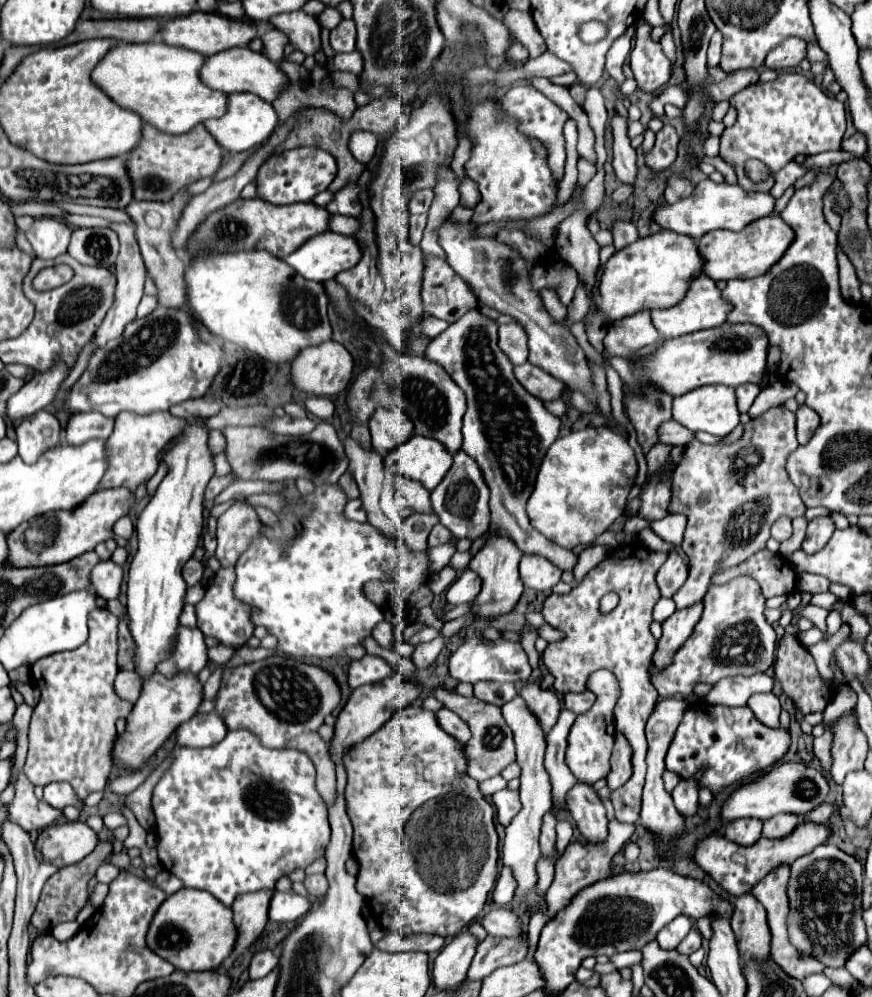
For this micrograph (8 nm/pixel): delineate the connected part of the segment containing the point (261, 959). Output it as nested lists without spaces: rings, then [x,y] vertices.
[[[262,950],[258,954],[254,954],[252,962],[250,962],[250,980],[258,980],[268,976],[268,972],[272,972],[278,966],[278,956],[272,950]]]

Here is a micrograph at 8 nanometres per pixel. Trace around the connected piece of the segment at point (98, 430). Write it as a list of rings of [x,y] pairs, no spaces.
[[[98,412],[72,414],[66,426],[68,444],[84,444],[90,438],[108,438],[114,428],[114,418]]]

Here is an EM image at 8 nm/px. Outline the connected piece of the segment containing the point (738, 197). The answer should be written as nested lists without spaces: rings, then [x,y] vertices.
[[[706,178],[694,188],[690,198],[680,200],[676,204],[660,206],[654,212],[654,220],[666,230],[672,230],[678,234],[688,234],[688,236],[700,240],[700,236],[704,236],[712,230],[718,230],[718,228],[740,232],[752,220],[770,216],[774,212],[774,204],[776,204],[776,200],[770,192],[748,192],[748,190],[740,188],[740,184],[726,184],[726,182],[716,184],[710,178]]]

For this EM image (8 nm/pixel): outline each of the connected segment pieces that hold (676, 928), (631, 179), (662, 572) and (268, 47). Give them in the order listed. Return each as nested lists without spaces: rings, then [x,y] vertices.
[[[678,916],[670,924],[666,924],[658,932],[658,936],[656,936],[660,948],[664,948],[664,950],[676,950],[676,946],[684,940],[684,936],[692,930],[692,926],[694,926],[692,918],[688,918],[688,916]]]
[[[616,116],[612,120],[612,130],[614,130],[614,170],[620,182],[634,186],[638,166],[636,166],[636,150],[630,146],[630,138],[626,136],[628,122],[622,116]]]
[[[670,550],[666,562],[662,564],[662,568],[656,574],[660,594],[666,598],[672,598],[672,594],[686,582],[686,576],[688,576],[688,566],[684,558],[676,550]]]
[[[268,30],[264,36],[262,36],[262,42],[264,42],[264,52],[266,56],[272,60],[272,62],[280,62],[280,56],[284,52],[284,46],[288,44],[288,36],[280,30]]]

